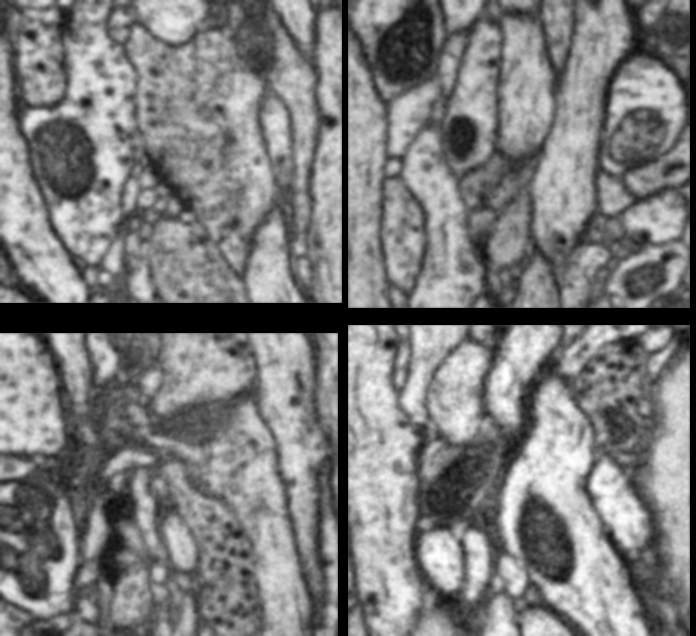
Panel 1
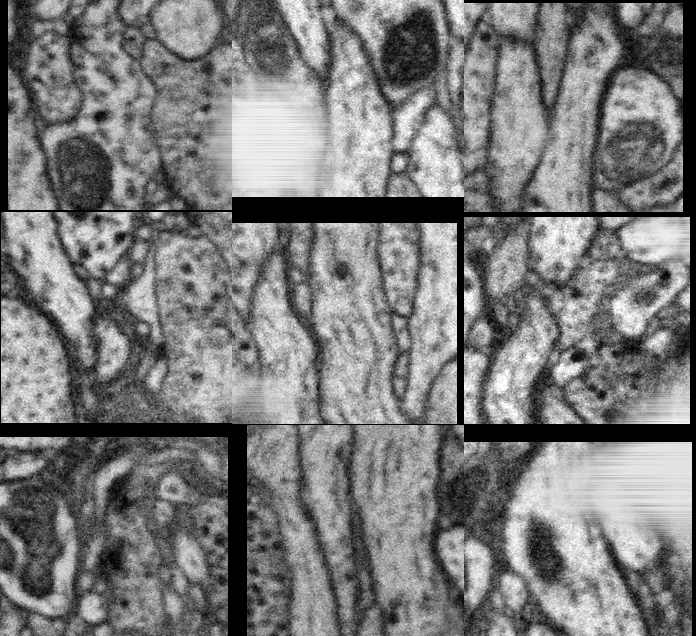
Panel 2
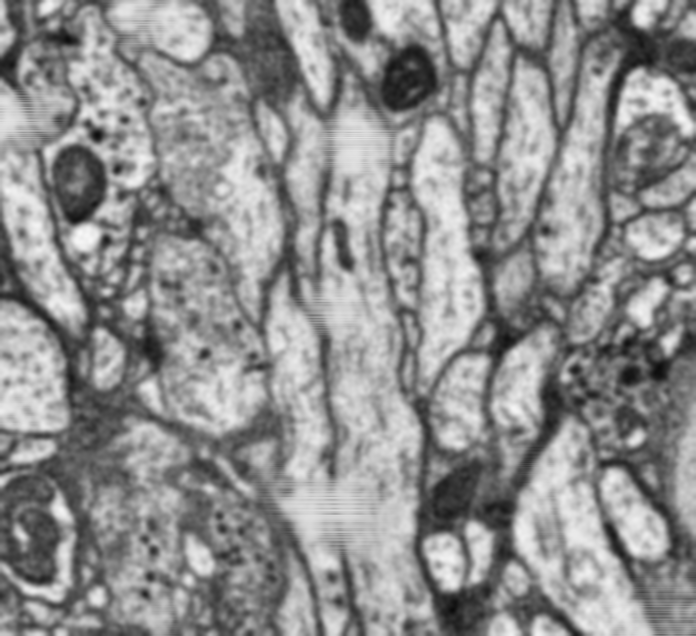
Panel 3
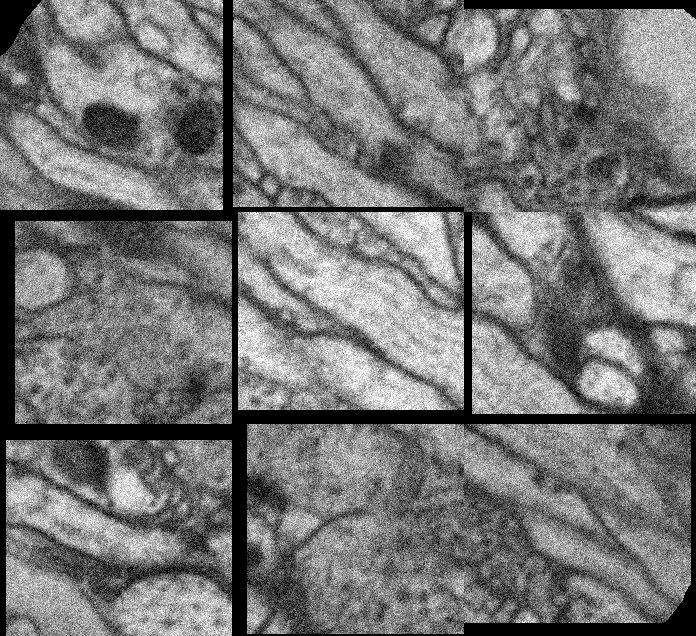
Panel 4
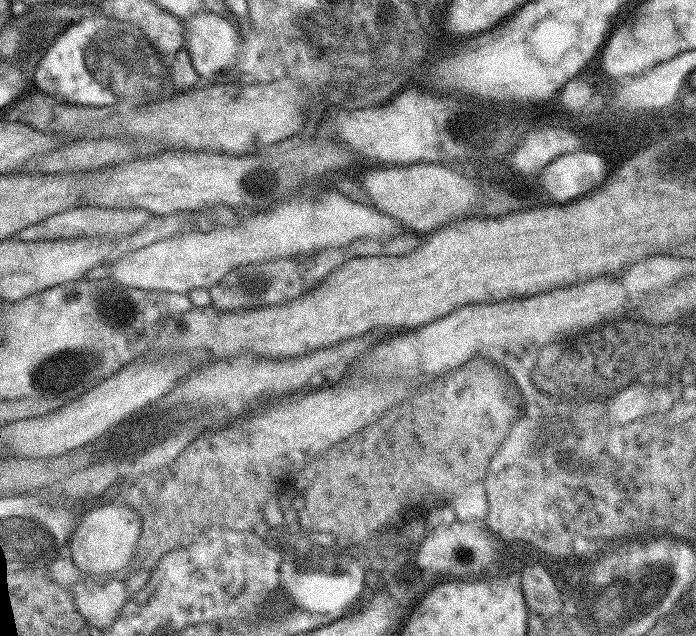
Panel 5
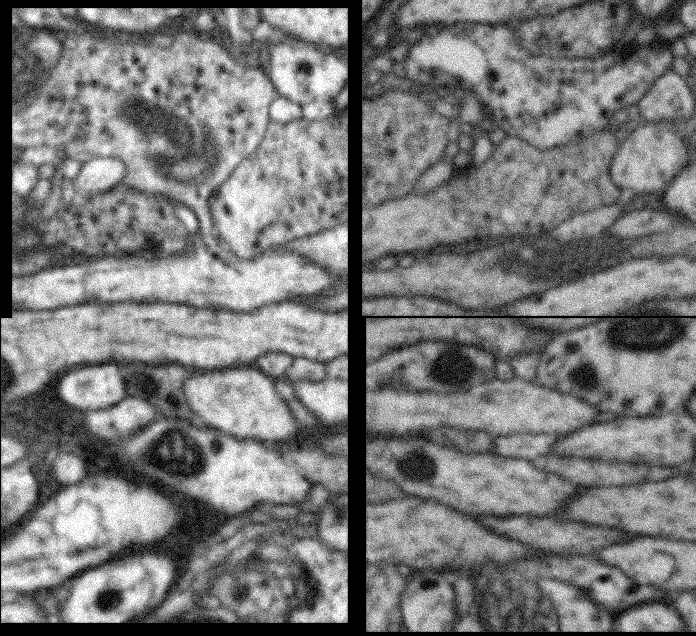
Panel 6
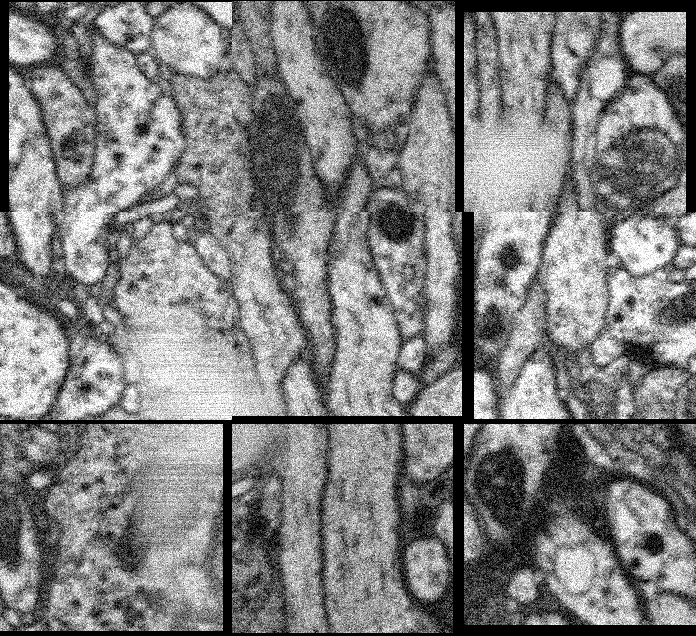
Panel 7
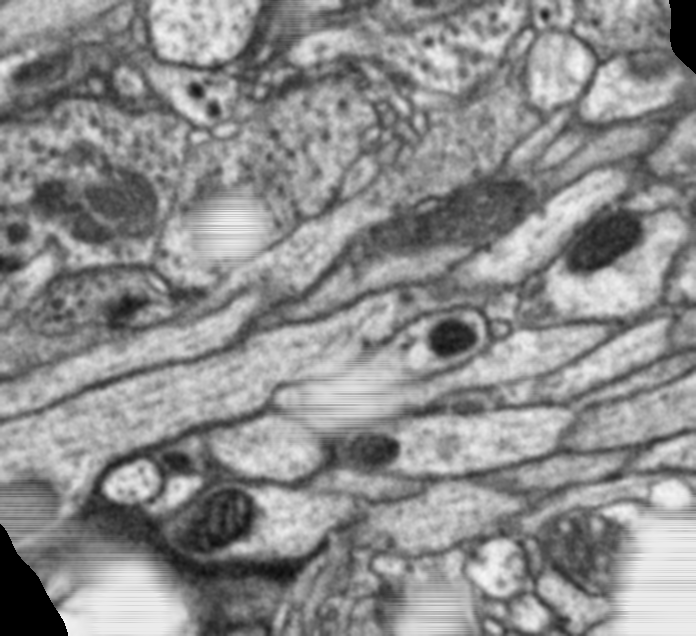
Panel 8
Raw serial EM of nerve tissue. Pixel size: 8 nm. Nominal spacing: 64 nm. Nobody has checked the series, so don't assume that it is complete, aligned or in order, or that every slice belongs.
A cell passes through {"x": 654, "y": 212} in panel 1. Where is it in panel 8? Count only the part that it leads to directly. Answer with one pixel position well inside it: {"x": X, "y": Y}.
{"x": 498, "y": 567}

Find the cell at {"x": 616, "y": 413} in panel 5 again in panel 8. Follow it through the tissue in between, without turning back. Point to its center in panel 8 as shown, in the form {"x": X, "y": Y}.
{"x": 28, "y": 282}

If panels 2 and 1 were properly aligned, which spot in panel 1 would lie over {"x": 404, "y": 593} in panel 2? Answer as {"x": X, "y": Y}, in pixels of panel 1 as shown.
{"x": 382, "y": 599}

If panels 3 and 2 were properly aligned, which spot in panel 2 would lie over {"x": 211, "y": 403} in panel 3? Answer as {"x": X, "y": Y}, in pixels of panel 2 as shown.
{"x": 211, "y": 402}

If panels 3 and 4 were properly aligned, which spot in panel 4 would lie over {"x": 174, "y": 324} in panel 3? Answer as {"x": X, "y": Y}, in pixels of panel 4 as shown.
{"x": 259, "y": 455}

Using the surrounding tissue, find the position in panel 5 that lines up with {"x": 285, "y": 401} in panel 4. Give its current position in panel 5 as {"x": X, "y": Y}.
{"x": 380, "y": 433}

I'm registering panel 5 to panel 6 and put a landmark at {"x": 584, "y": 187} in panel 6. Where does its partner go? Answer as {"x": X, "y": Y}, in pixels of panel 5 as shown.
{"x": 164, "y": 497}

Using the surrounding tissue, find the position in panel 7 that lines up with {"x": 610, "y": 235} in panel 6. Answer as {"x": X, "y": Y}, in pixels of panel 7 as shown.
{"x": 249, "y": 72}

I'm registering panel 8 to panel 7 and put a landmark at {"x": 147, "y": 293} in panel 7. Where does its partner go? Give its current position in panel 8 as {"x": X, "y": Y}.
{"x": 306, "y": 120}

